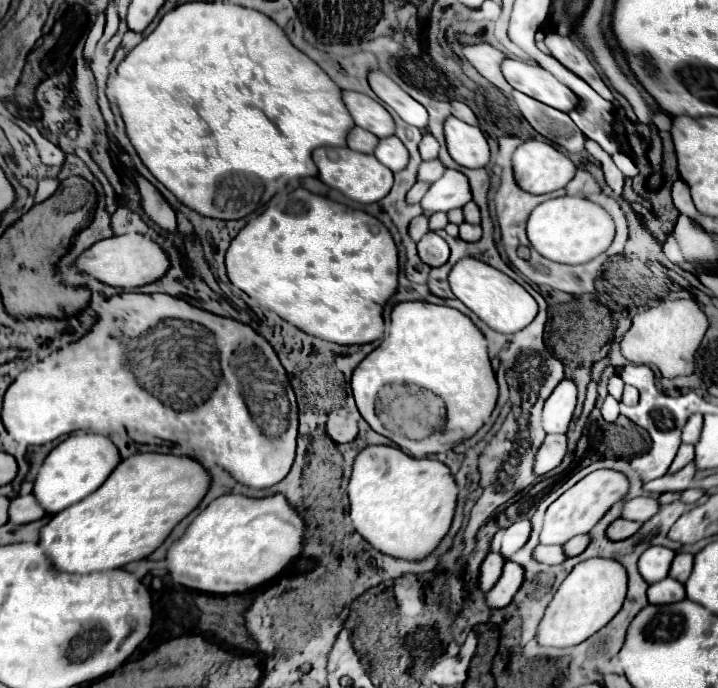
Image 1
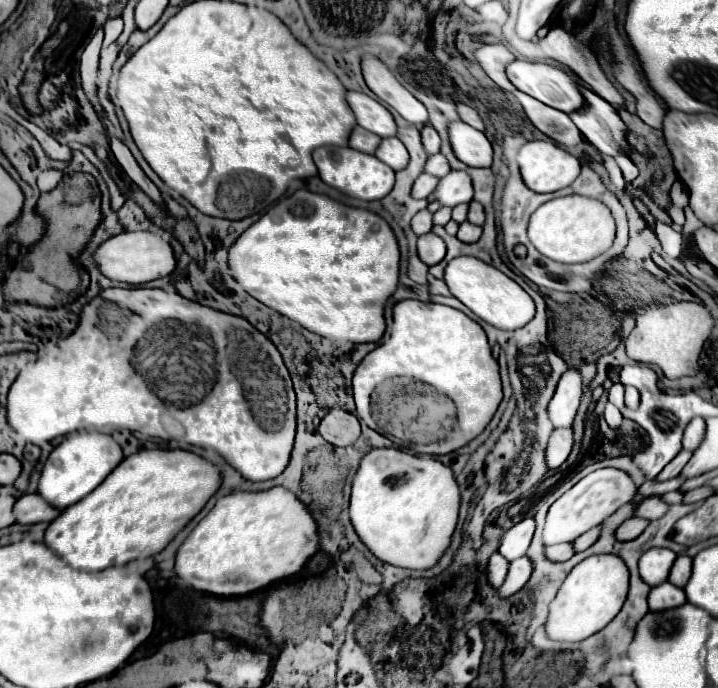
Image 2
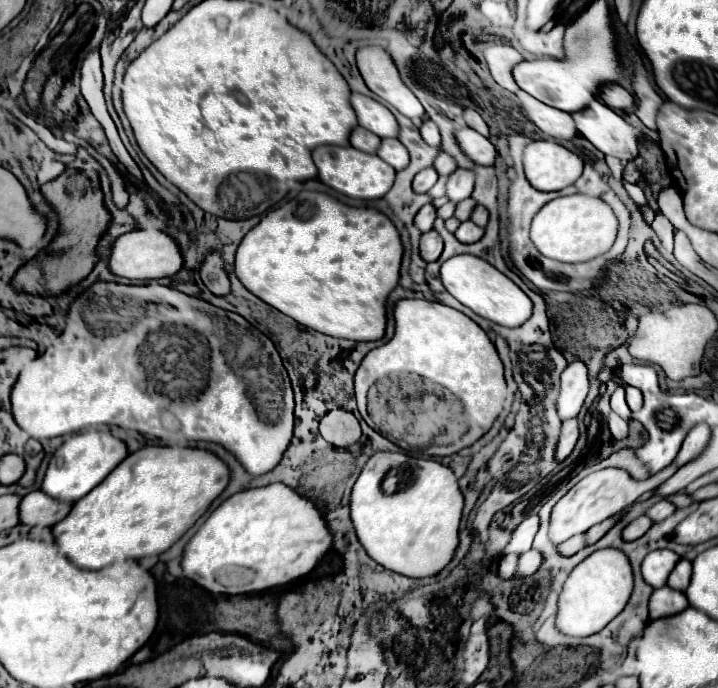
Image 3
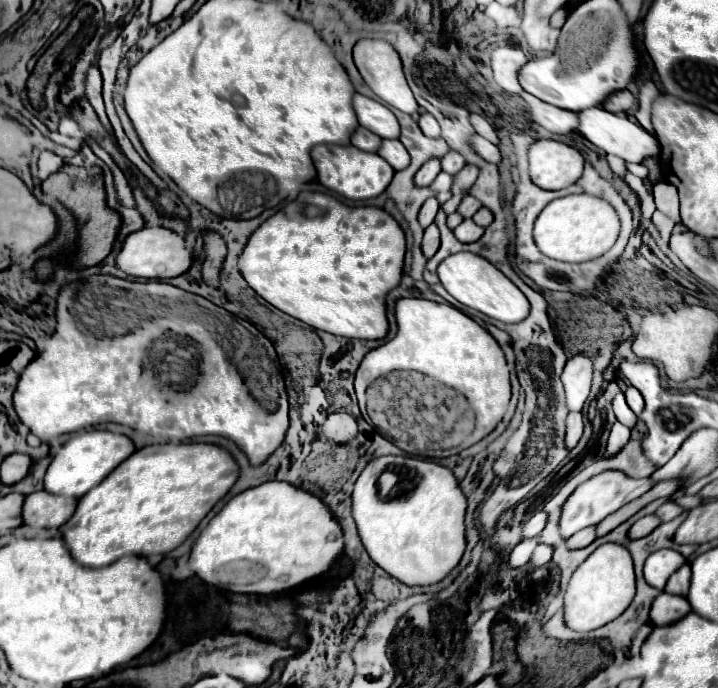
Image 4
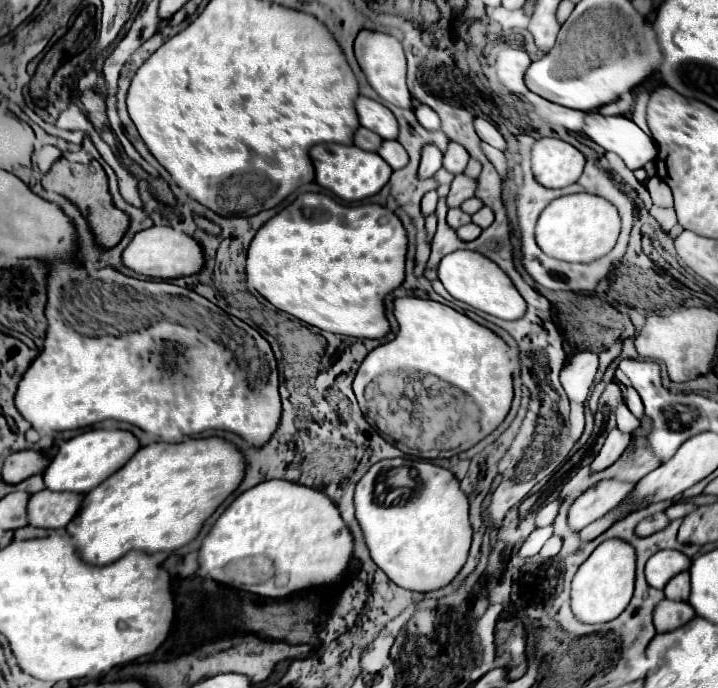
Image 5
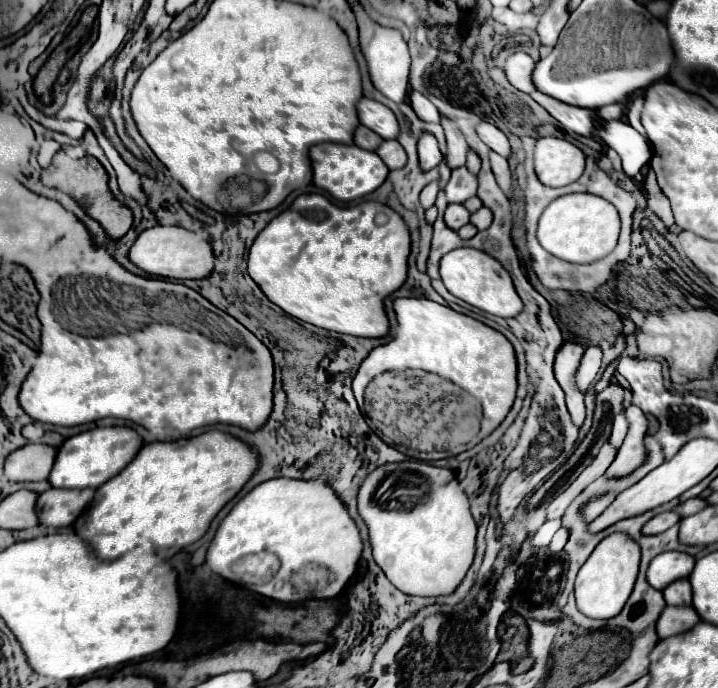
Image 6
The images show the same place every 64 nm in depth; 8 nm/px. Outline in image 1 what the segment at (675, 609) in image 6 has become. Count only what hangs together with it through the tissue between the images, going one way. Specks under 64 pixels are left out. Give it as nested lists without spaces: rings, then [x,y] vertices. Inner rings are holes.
[[[670,576],[654,582],[648,588],[648,602],[650,604],[670,604],[670,602],[678,602],[684,598],[686,598],[684,584],[680,584],[678,580],[672,580]]]

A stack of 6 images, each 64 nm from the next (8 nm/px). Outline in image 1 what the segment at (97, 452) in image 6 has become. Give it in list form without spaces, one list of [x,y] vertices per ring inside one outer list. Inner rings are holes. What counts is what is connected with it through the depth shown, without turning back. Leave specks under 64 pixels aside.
[[[72,434],[62,440],[42,462],[34,480],[32,494],[46,514],[58,514],[100,488],[110,472],[118,466],[118,462],[118,448],[112,444],[110,438],[100,434]]]

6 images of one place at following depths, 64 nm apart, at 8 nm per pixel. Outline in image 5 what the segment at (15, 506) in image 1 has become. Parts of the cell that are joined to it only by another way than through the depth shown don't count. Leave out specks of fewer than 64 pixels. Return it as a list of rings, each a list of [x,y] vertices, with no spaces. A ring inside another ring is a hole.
[[[42,490],[28,500],[28,524],[36,528],[64,528],[80,508],[84,494]]]

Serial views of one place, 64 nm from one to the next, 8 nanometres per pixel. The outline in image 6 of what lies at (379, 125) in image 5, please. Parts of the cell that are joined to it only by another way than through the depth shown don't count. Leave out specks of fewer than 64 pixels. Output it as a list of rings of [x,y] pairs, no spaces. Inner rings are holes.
[[[360,98],[356,108],[358,108],[358,118],[360,118],[362,126],[374,130],[384,140],[398,136],[398,132],[400,132],[398,120],[390,112],[390,108],[386,108],[384,104],[380,104],[376,100],[370,100],[370,98]]]

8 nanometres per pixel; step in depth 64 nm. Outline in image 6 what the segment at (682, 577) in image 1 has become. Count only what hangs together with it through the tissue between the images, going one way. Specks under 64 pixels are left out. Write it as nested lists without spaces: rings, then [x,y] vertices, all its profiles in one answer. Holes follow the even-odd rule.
[[[680,578],[680,580],[674,580],[672,584],[668,584],[664,588],[664,598],[666,598],[666,604],[672,604],[672,606],[690,606],[692,588],[690,588],[688,578]]]

